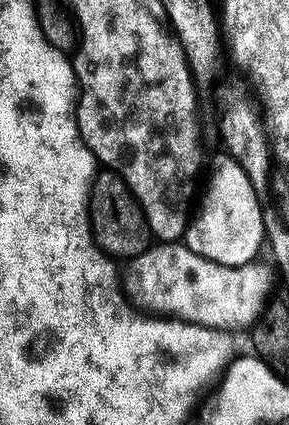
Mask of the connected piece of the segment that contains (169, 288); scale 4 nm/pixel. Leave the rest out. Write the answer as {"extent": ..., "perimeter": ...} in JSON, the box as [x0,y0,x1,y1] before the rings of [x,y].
{"extent":[121,242,273,330],"perimeter":[[[155,242],[138,256],[130,257],[131,265],[121,276],[121,288],[124,293],[135,295],[134,303],[140,309],[163,318],[185,320],[206,328],[247,330],[262,316],[272,295],[273,268],[261,261],[256,258],[247,264],[229,266],[193,254],[183,242]]]}

